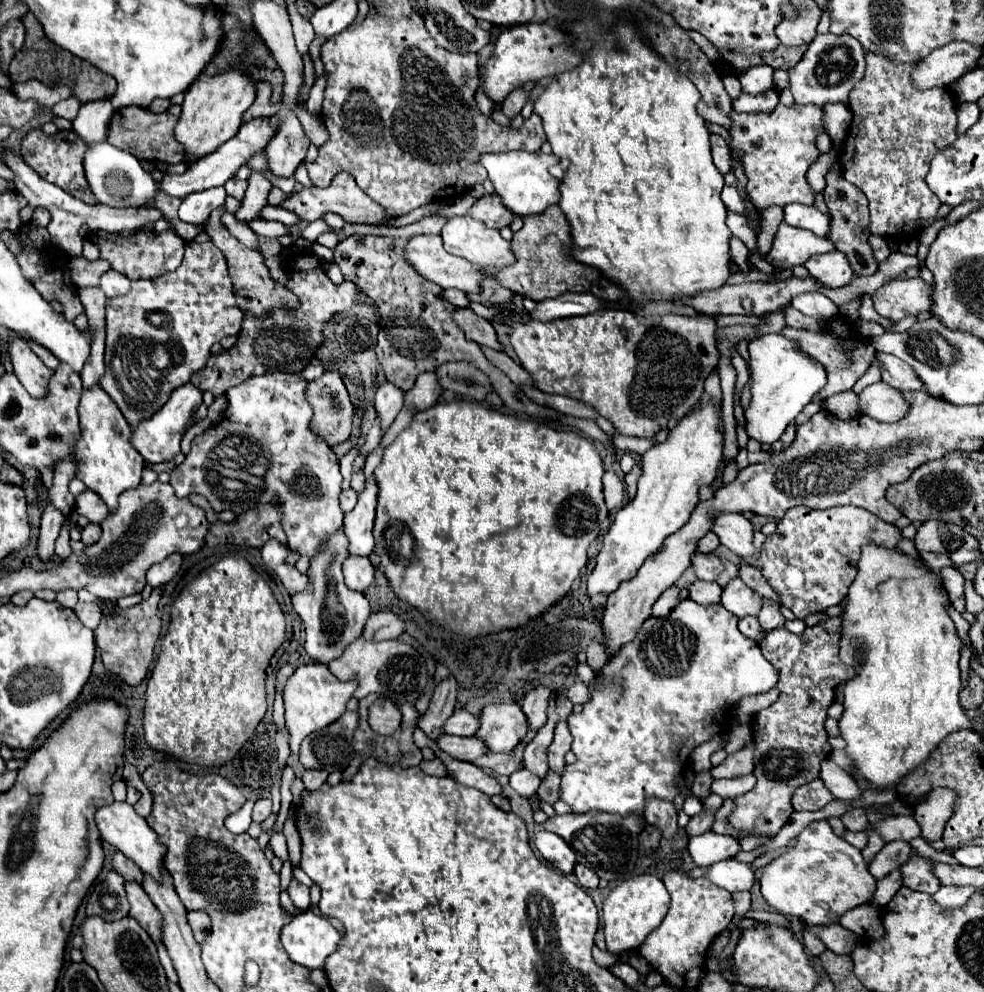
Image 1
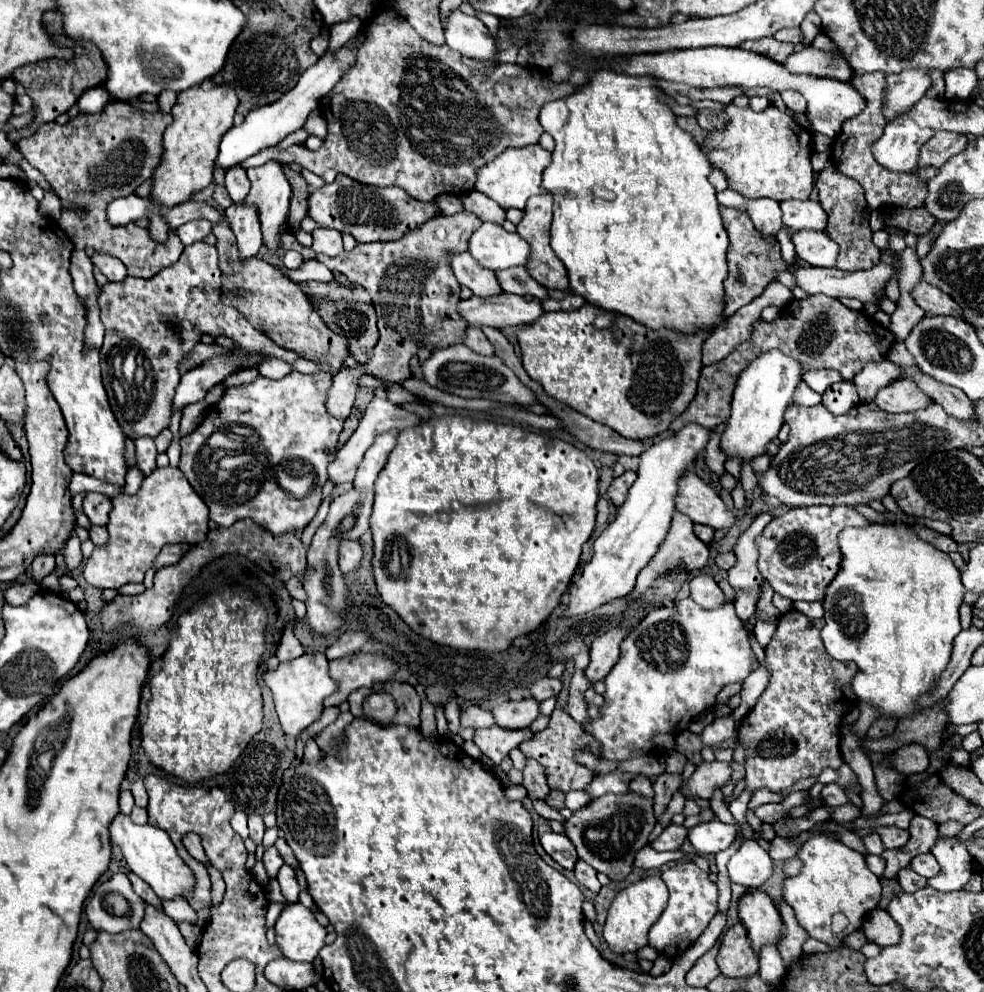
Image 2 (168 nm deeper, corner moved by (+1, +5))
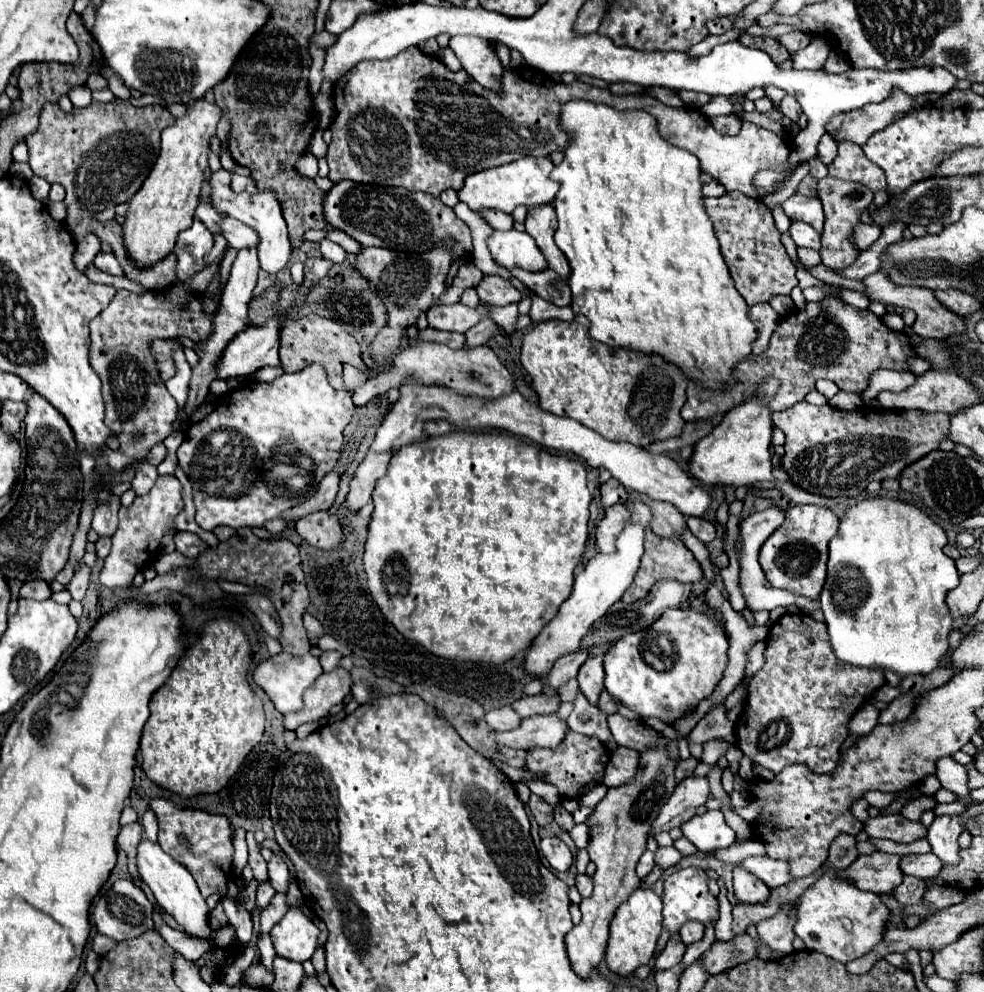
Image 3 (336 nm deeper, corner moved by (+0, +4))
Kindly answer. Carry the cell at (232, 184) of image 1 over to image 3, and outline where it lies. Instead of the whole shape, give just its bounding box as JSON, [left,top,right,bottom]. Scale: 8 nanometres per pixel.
[231,171,257,193]

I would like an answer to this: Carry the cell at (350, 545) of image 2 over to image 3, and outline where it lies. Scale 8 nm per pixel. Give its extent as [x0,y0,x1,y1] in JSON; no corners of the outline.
[297,511,343,551]

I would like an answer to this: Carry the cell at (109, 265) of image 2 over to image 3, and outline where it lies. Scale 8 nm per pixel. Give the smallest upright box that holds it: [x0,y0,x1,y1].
[95,253,123,275]

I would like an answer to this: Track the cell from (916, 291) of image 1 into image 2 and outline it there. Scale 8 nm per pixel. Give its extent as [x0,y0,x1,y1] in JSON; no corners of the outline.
[912,282,962,318]

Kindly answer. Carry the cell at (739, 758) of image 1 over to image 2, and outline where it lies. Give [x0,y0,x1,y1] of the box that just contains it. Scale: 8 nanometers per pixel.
[680,762,732,800]

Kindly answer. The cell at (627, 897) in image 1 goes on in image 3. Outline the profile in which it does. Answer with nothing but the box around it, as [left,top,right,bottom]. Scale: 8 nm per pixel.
[605,887,663,975]

